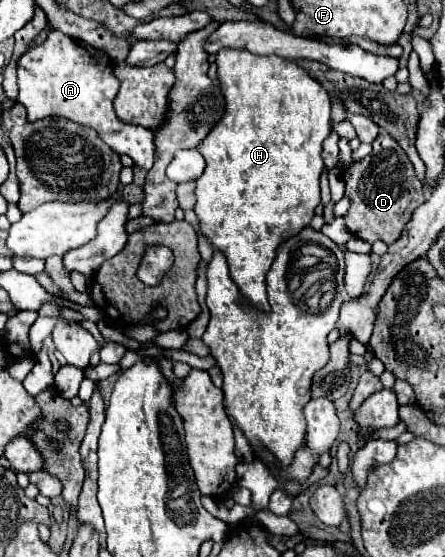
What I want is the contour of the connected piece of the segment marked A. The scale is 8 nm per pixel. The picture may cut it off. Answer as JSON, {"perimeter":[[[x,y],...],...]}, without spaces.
{"perimeter":[[[49,31],[47,39],[37,45],[35,49],[27,51],[21,59],[19,59],[19,67],[17,67],[17,77],[19,77],[19,97],[17,101],[21,105],[25,105],[27,109],[27,119],[29,121],[37,121],[43,117],[67,117],[71,121],[77,121],[81,125],[93,127],[99,137],[119,155],[129,155],[135,165],[145,170],[150,170],[151,165],[155,163],[155,133],[141,127],[141,125],[127,125],[123,123],[115,111],[113,111],[113,99],[117,95],[119,89],[119,81],[113,75],[113,61],[109,59],[109,55],[105,51],[93,49],[91,45],[85,45],[85,41],[79,39],[71,39],[59,31]]]}

